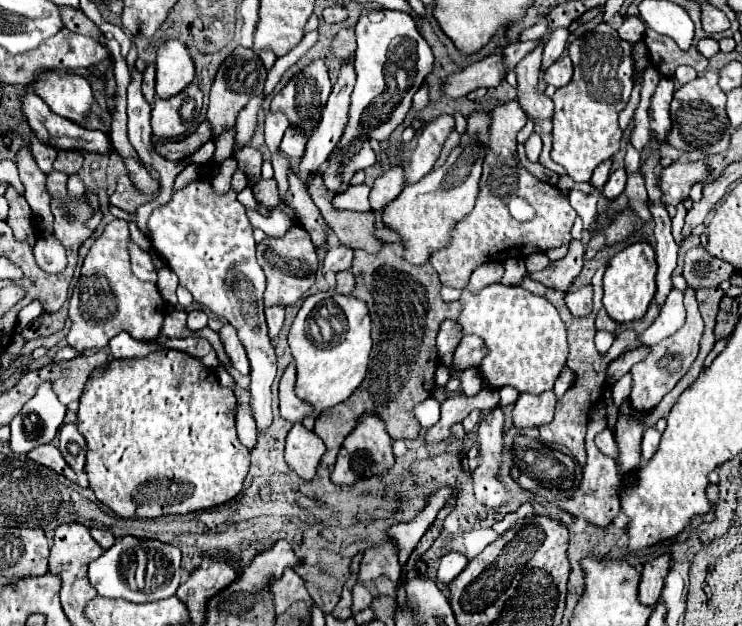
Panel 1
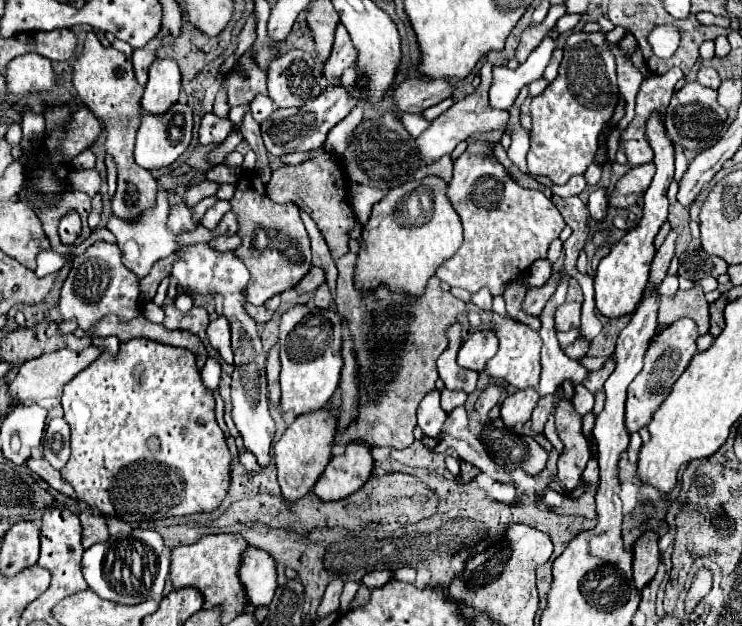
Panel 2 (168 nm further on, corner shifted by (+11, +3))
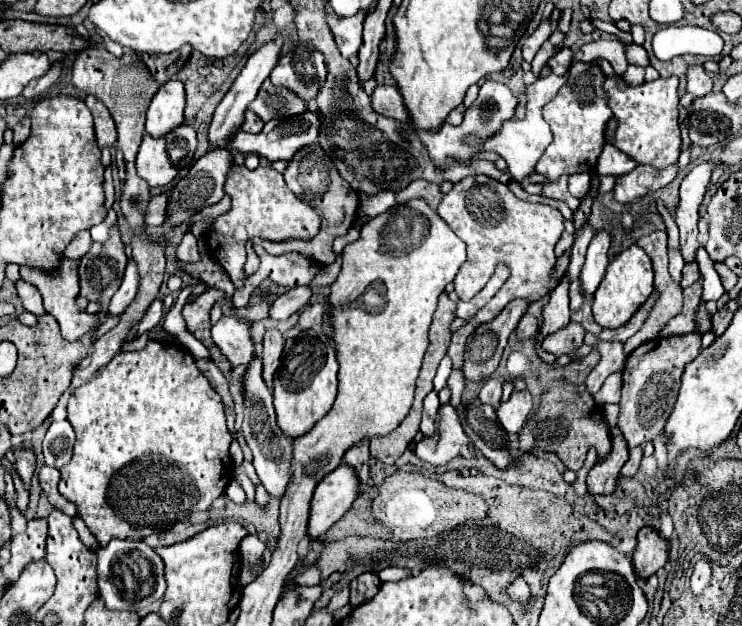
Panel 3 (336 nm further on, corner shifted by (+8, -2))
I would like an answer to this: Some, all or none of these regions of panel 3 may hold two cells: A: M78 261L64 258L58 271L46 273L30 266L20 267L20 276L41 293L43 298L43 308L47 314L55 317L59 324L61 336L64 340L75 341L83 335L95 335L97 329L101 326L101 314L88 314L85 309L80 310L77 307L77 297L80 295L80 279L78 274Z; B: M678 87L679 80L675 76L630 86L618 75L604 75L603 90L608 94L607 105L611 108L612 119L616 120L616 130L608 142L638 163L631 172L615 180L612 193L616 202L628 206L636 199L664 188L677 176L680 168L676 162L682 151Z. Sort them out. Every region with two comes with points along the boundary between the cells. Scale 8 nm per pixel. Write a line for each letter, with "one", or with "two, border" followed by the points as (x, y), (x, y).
A: one
B: two, border (675, 163), (661, 168), (650, 164), (638, 165)

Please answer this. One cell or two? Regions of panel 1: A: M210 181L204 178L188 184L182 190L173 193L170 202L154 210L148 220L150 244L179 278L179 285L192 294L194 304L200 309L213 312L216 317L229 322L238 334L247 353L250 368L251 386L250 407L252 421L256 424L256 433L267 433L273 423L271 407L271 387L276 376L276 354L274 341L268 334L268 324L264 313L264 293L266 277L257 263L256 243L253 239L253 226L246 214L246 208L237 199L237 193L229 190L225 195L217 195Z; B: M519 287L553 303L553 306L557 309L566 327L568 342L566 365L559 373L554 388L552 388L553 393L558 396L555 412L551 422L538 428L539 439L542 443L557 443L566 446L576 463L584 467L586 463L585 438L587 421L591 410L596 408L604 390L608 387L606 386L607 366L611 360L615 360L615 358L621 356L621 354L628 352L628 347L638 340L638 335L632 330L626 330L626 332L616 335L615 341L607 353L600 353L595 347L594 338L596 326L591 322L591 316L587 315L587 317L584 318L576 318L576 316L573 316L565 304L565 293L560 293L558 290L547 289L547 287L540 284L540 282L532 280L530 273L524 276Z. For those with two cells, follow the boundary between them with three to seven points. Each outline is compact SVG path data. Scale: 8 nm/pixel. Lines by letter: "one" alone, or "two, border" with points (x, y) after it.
A: one
B: two, border (565, 365), (574, 374), (574, 379), (558, 398)

